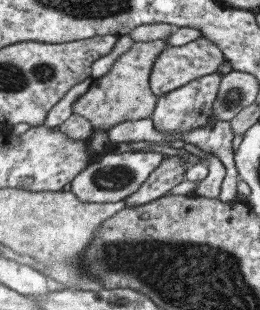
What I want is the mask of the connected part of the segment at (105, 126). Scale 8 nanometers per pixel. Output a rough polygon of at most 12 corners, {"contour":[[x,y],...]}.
{"contour":[[164,38],[135,42],[72,102],[93,131],[150,118]]}

